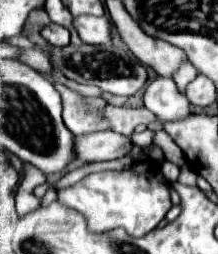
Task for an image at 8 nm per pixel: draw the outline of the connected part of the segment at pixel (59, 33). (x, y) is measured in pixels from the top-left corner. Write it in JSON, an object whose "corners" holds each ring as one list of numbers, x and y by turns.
{"corners":[[51,23,49,27,45,27,41,31,41,35,47,39,47,43,55,45,55,47,65,47,69,45,69,31,57,23]]}

